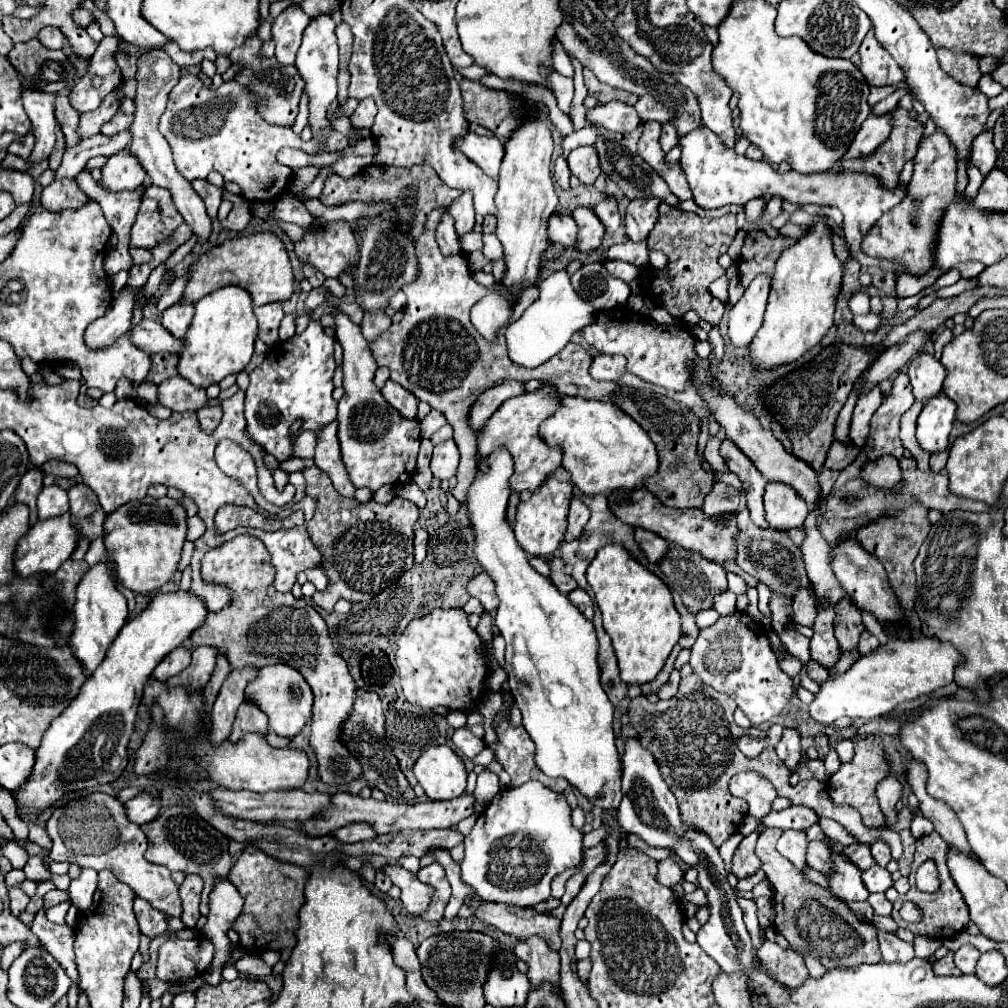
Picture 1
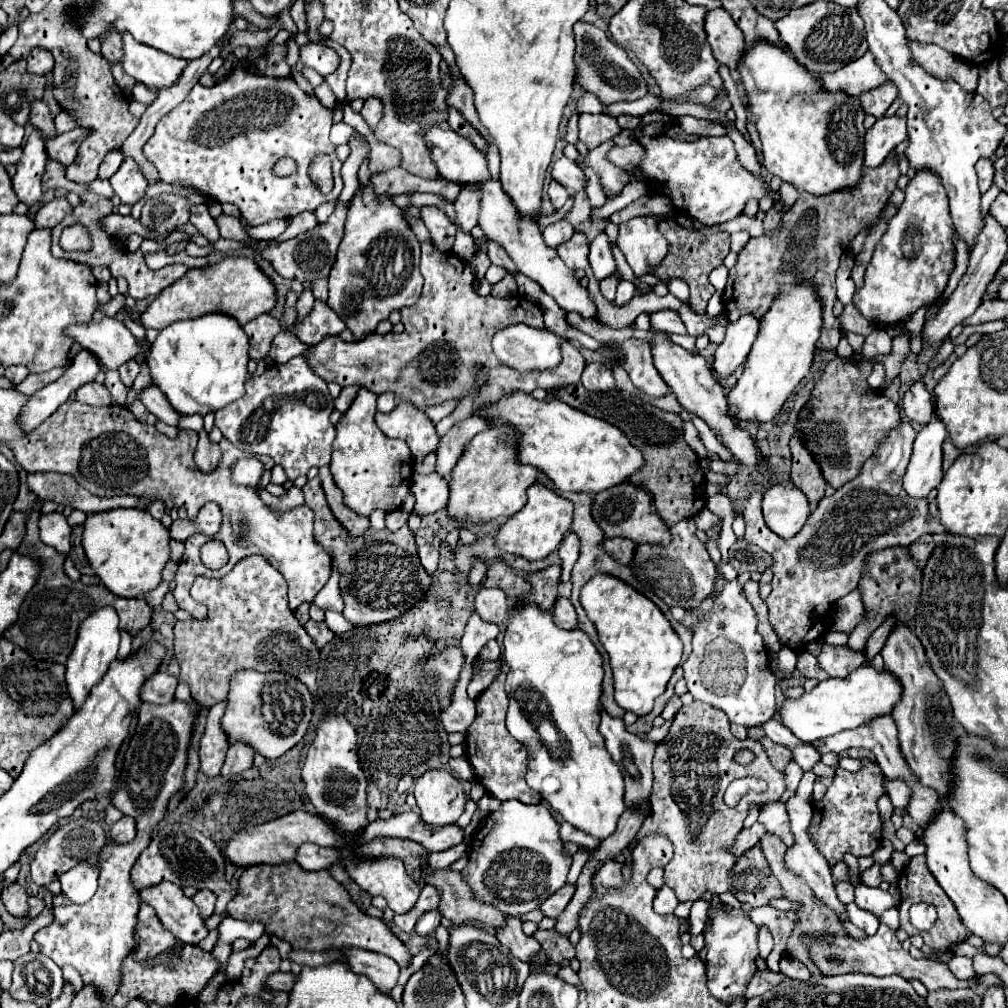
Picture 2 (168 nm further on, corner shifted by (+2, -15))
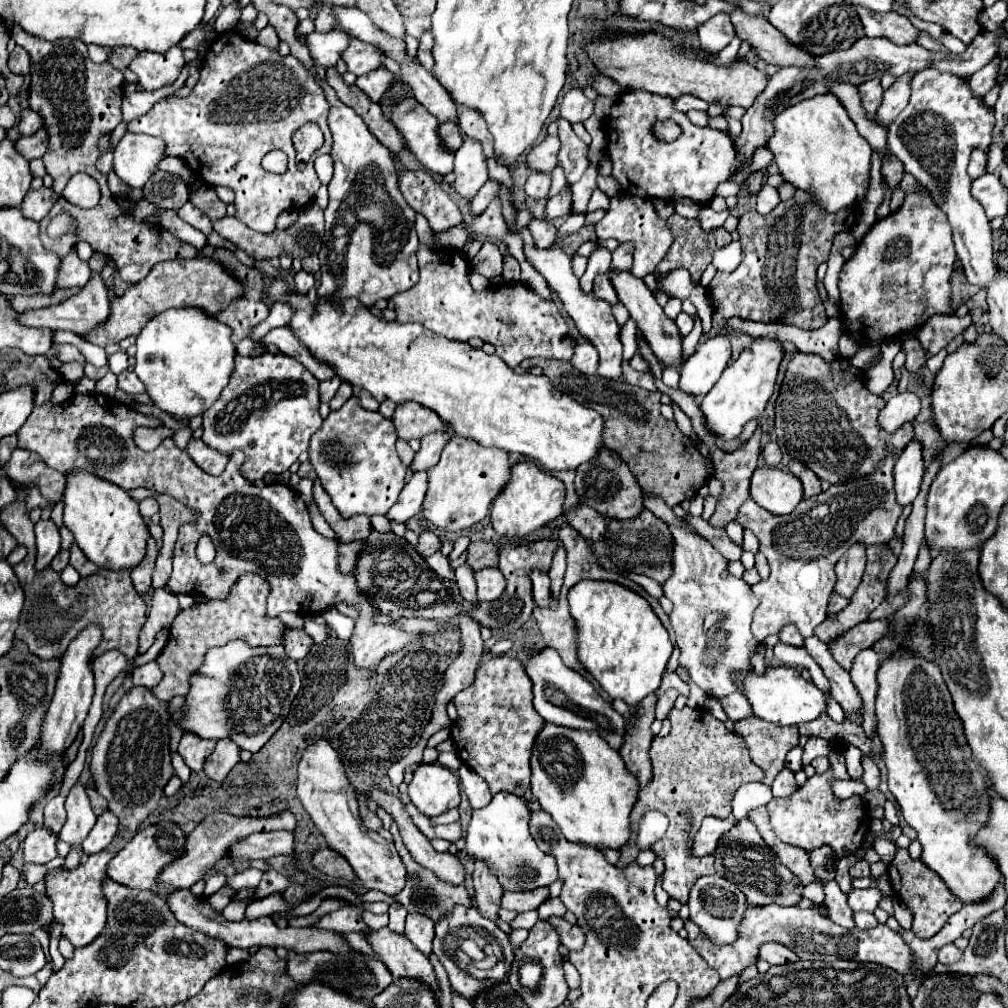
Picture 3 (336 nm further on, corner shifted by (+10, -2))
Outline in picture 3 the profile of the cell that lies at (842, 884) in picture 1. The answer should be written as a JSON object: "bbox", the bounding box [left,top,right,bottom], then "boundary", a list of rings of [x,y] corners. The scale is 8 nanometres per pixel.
{"bbox":[855,911,877,929],"boundary":[[[859,911],[859,913],[855,913],[855,925],[857,925],[859,929],[871,929],[871,927],[877,925],[877,919],[875,919],[875,915],[869,913],[869,911]]]}

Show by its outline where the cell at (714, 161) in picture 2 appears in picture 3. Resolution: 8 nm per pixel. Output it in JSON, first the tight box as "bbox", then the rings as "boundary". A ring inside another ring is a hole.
{"bbox":[605,91,739,203],"boundary":[[[627,91],[617,99],[611,107],[611,115],[605,119],[605,133],[609,137],[607,155],[613,163],[613,177],[619,181],[621,191],[627,195],[637,195],[643,199],[665,199],[665,201],[677,201],[677,199],[691,199],[695,203],[709,203],[715,197],[715,189],[719,183],[727,181],[737,169],[739,159],[733,141],[727,133],[711,127],[697,127],[693,125],[685,113],[673,109],[673,99],[647,93],[647,91]],[[657,121],[673,121],[681,127],[681,135],[673,143],[665,143],[653,135],[653,125]]]}

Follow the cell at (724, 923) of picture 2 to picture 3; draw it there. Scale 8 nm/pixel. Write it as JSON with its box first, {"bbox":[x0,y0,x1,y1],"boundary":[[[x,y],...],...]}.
{"bbox":[687,875,749,945],"boundary":[[[711,875],[711,877],[701,877],[697,879],[697,883],[691,889],[689,901],[687,901],[689,909],[691,909],[691,921],[697,923],[701,927],[701,931],[715,943],[715,945],[727,945],[727,943],[735,943],[735,939],[739,937],[739,923],[743,921],[745,911],[749,909],[749,903],[745,899],[745,895],[739,891],[739,887],[735,887],[733,883],[729,883],[723,877]]]}

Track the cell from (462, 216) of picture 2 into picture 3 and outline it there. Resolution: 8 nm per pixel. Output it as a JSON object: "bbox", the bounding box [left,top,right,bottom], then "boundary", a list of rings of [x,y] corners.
{"bbox":[455,137,487,201],"boundary":[[[465,137],[461,149],[455,153],[455,191],[471,201],[487,181],[487,163],[481,143]]]}

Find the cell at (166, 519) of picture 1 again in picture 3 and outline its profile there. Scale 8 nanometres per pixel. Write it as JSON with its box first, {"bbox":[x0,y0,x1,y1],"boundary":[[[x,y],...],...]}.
{"bbox":[63,471,149,571],"boundary":[[[73,471],[67,475],[67,489],[63,495],[65,525],[75,535],[75,543],[87,555],[89,561],[103,569],[123,571],[135,569],[145,555],[149,527],[139,513],[139,503],[129,497],[127,491],[107,483],[87,471]]]}

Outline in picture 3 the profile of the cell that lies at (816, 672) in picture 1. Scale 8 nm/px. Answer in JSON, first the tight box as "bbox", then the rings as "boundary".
{"bbox":[779,625,803,647],"boundary":[[[793,625],[783,627],[783,629],[781,629],[781,633],[779,633],[779,639],[781,639],[783,643],[787,643],[787,645],[803,647],[803,637],[801,637],[801,633],[799,633]]]}

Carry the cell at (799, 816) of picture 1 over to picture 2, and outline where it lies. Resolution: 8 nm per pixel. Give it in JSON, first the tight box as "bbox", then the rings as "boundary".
{"bbox":[729,822,767,856],"boundary":[[[755,822],[751,828],[743,828],[739,834],[737,834],[737,838],[733,840],[733,844],[729,846],[729,852],[733,854],[733,856],[741,856],[747,848],[753,848],[759,840],[761,840],[761,836],[765,834],[767,830],[759,824],[759,822]]]}

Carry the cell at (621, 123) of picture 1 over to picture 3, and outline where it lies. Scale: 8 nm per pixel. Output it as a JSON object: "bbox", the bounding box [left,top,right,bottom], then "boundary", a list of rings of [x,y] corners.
{"bbox":[559,89,593,123],"boundary":[[[573,89],[565,95],[559,115],[571,123],[583,123],[593,115],[593,101],[583,95],[583,91]]]}

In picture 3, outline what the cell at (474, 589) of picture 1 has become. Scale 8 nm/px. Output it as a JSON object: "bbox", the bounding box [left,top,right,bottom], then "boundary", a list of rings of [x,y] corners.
{"bbox":[475,567,505,601],"boundary":[[[487,567],[475,573],[475,581],[477,581],[477,599],[479,601],[495,601],[501,597],[501,593],[505,591],[505,579],[501,575],[499,569]]]}

